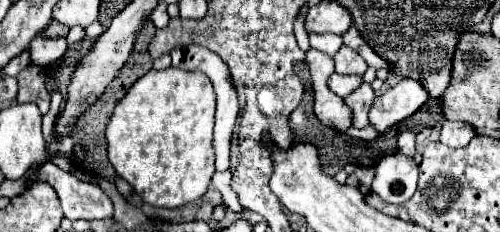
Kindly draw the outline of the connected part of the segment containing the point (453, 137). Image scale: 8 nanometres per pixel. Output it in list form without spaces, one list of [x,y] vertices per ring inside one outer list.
[[[445,122],[443,130],[441,130],[441,142],[445,146],[465,146],[473,136],[475,136],[475,128],[467,122]]]

